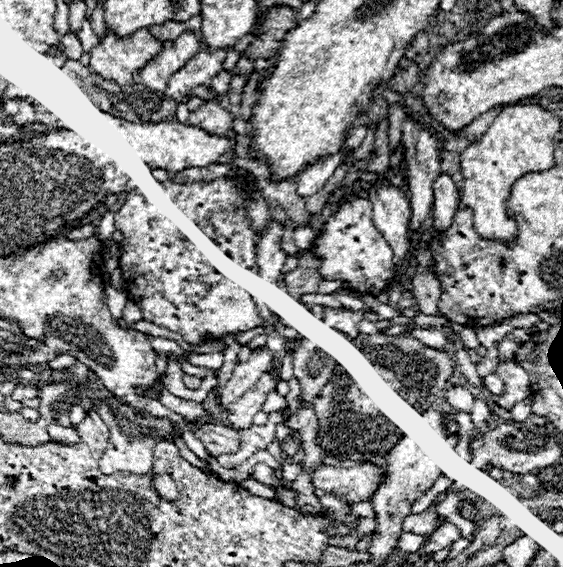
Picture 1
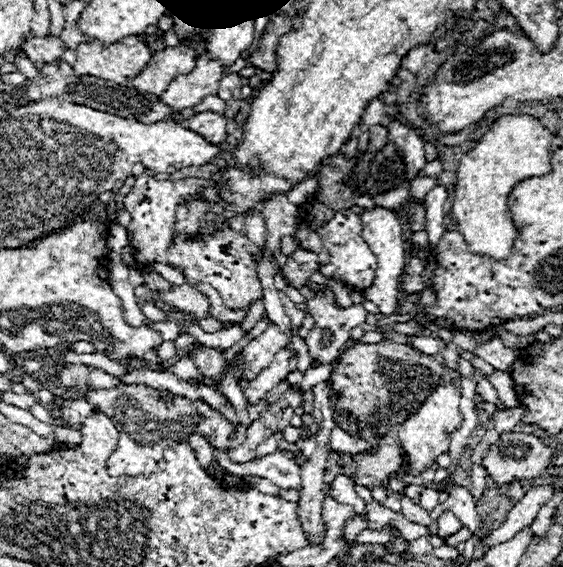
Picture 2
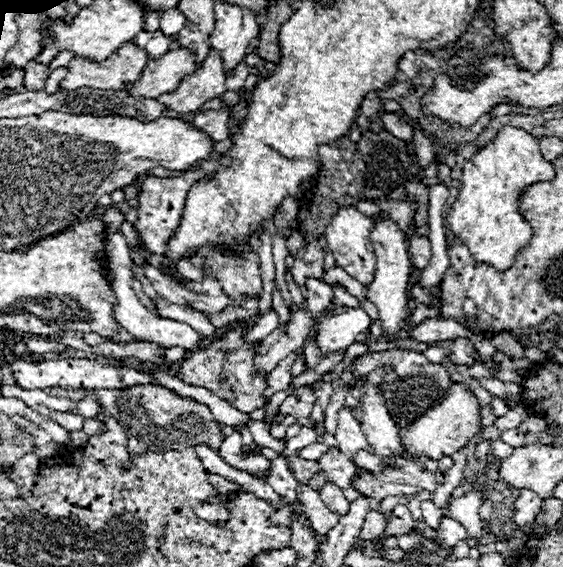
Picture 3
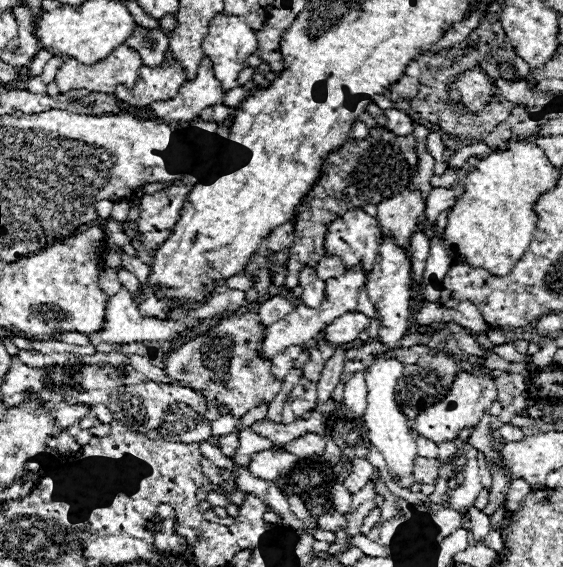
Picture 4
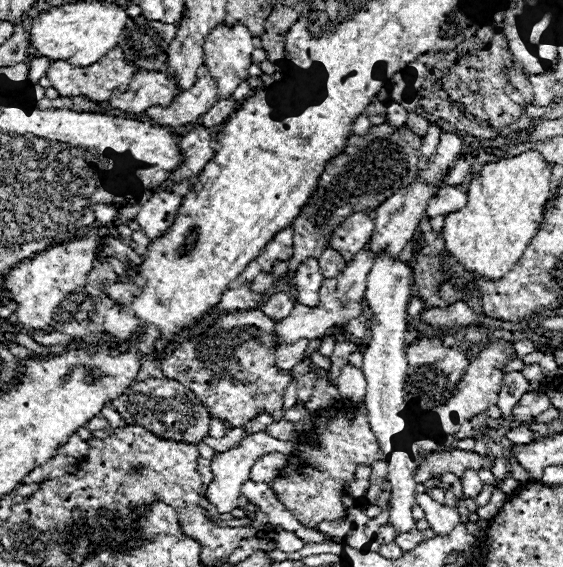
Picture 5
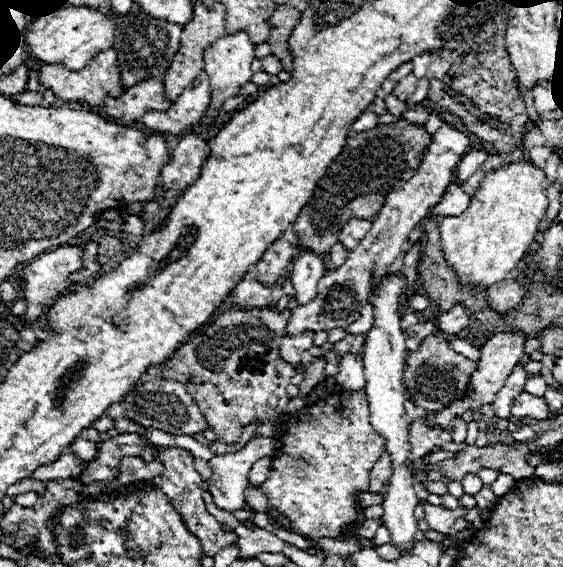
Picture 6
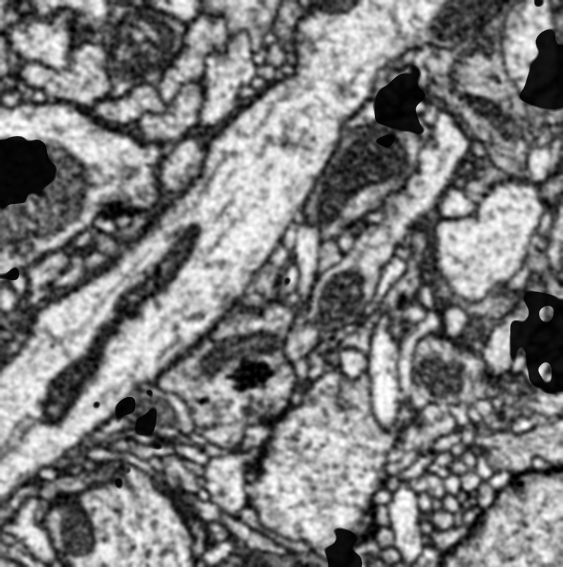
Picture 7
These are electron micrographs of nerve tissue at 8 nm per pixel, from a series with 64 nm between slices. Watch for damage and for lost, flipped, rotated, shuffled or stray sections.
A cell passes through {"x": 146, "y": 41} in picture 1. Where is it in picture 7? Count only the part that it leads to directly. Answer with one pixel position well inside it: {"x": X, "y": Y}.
{"x": 85, "y": 83}

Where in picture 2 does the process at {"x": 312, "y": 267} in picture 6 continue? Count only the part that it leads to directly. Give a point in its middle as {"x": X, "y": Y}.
{"x": 332, "y": 329}

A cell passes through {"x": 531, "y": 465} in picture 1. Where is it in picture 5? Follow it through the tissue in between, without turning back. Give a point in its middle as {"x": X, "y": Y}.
{"x": 554, "y": 450}

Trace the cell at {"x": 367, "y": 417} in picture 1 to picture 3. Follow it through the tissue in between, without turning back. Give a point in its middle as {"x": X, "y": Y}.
{"x": 417, "y": 385}

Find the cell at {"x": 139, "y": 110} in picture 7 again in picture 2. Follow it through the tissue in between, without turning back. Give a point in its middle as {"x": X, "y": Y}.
{"x": 154, "y": 79}

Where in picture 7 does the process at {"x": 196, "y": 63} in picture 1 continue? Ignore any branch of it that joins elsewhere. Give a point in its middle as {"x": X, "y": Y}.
{"x": 155, "y": 129}

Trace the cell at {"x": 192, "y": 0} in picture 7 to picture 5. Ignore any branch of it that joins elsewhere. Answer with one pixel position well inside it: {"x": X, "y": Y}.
{"x": 160, "y": 2}

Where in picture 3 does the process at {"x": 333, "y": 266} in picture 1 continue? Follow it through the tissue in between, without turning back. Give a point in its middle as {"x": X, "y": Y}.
{"x": 349, "y": 237}

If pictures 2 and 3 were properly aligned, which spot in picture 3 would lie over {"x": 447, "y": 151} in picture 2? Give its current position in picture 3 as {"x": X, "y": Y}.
{"x": 444, "y": 152}

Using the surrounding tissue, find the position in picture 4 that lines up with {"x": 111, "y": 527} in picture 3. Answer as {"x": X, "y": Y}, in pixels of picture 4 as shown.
{"x": 111, "y": 522}

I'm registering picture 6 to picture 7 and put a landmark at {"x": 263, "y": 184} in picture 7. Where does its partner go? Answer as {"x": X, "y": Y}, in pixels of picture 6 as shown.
{"x": 258, "y": 189}

